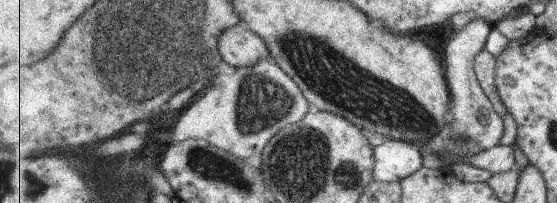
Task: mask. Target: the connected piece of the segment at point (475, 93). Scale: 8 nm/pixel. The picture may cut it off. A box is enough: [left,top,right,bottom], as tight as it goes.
[443,17,505,150]

